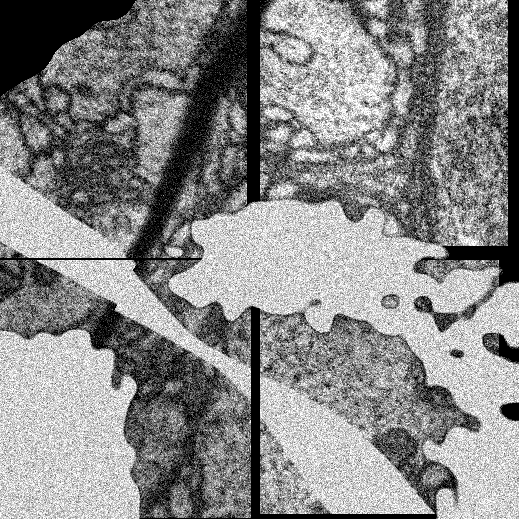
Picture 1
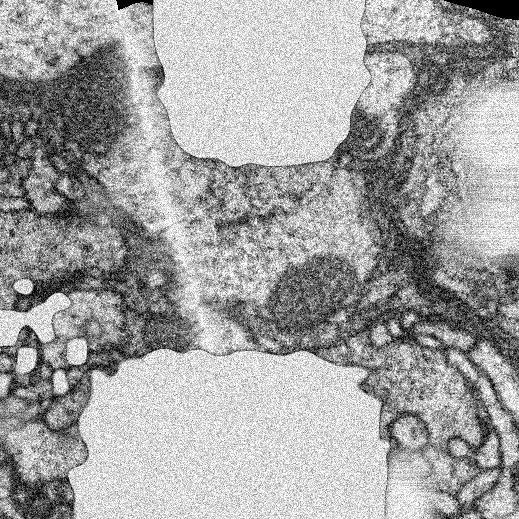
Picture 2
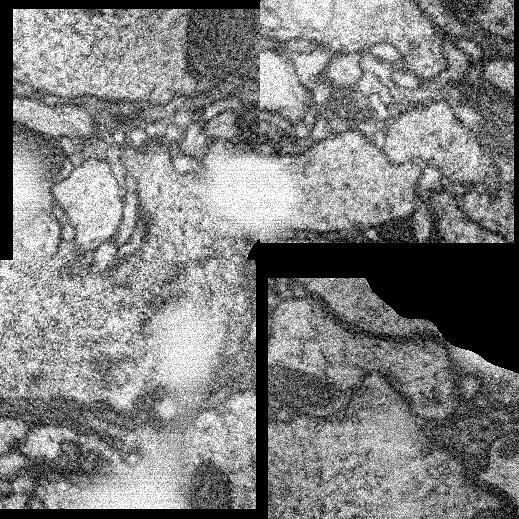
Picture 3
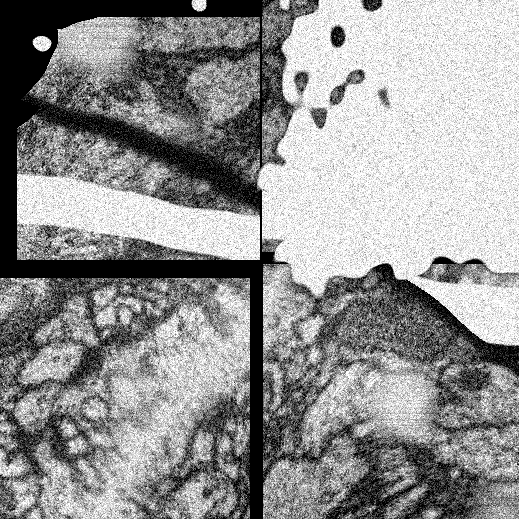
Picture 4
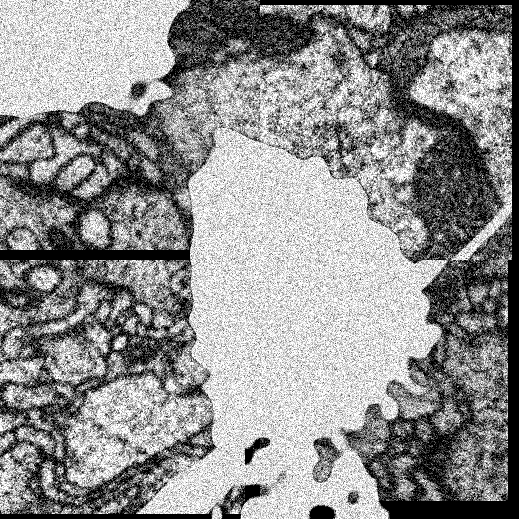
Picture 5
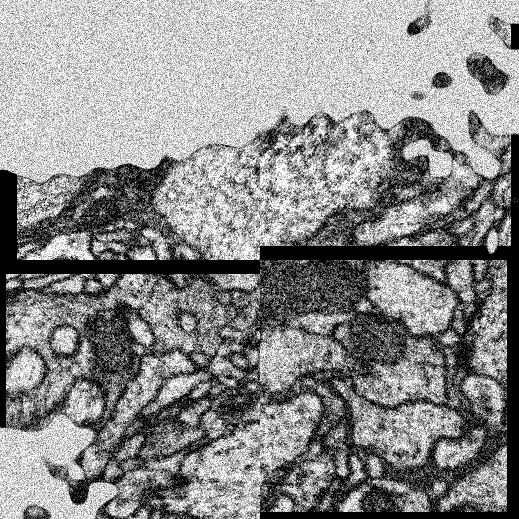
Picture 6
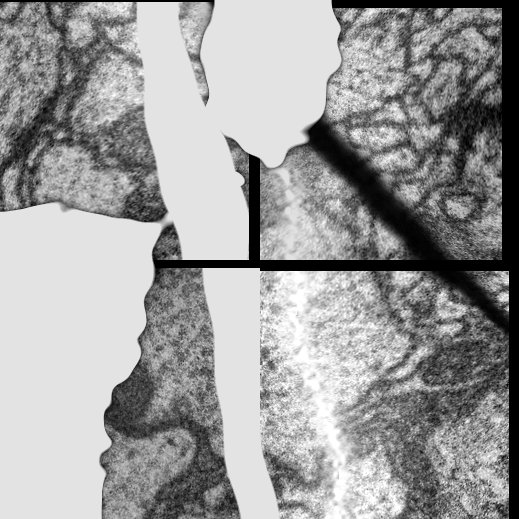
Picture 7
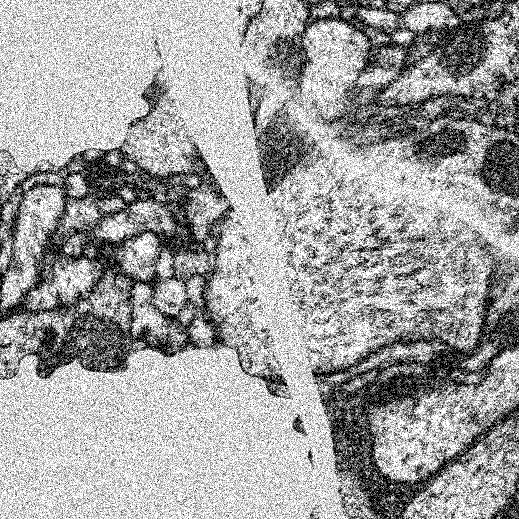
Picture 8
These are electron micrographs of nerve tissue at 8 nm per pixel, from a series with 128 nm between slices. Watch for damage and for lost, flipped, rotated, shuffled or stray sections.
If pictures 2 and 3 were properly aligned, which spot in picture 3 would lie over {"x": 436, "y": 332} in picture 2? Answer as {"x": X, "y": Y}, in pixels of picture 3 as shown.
{"x": 100, "y": 458}

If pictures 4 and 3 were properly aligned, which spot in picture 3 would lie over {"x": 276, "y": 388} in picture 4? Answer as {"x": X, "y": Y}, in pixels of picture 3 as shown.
{"x": 381, "y": 77}

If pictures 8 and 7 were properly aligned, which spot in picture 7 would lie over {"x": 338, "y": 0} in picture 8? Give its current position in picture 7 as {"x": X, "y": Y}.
{"x": 25, "y": 156}

